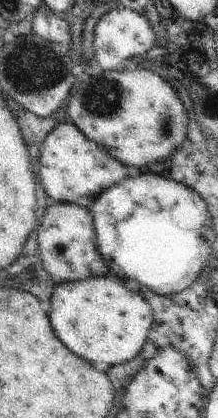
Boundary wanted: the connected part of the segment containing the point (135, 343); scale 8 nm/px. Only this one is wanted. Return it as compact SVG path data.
M109 274L107 276L89 276L83 280L73 282L57 282L51 295L51 312L49 318L57 338L77 356L89 360L89 362L105 362L109 366L123 364L133 360L142 351L150 326L153 324L153 311L150 304L143 300L141 292L133 292L125 286L125 281L117 282Z

